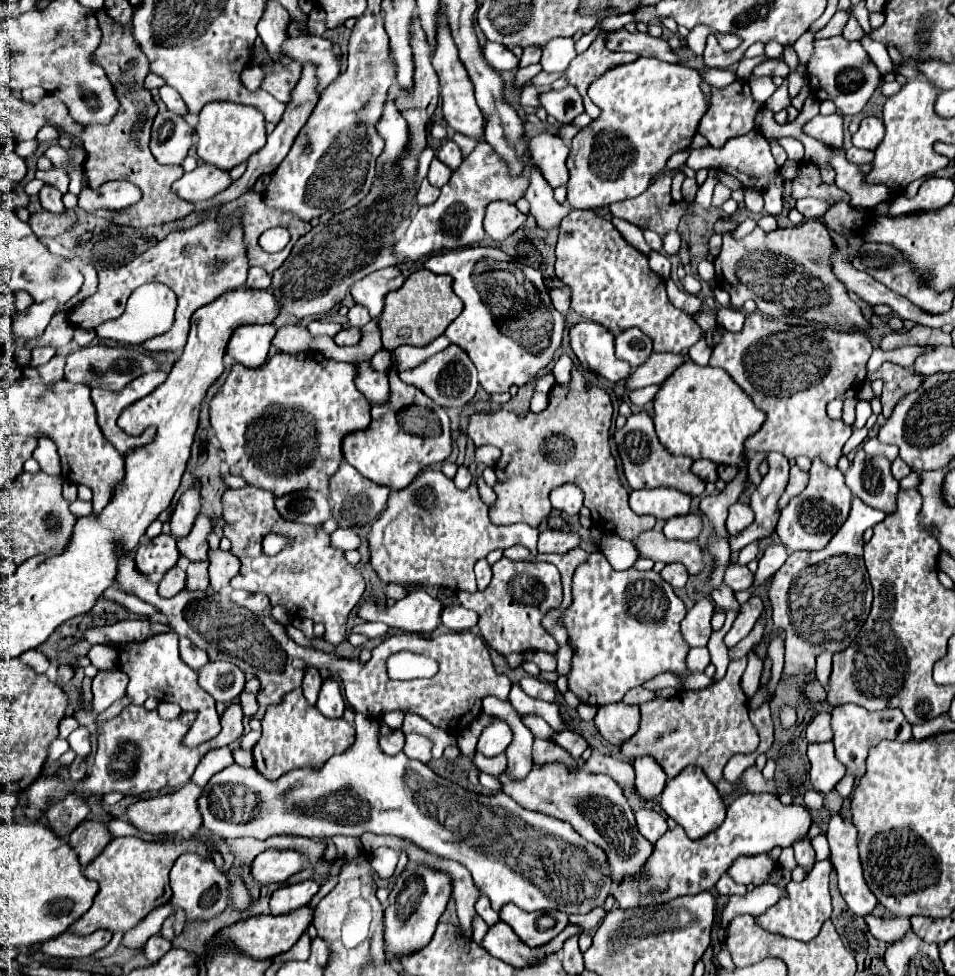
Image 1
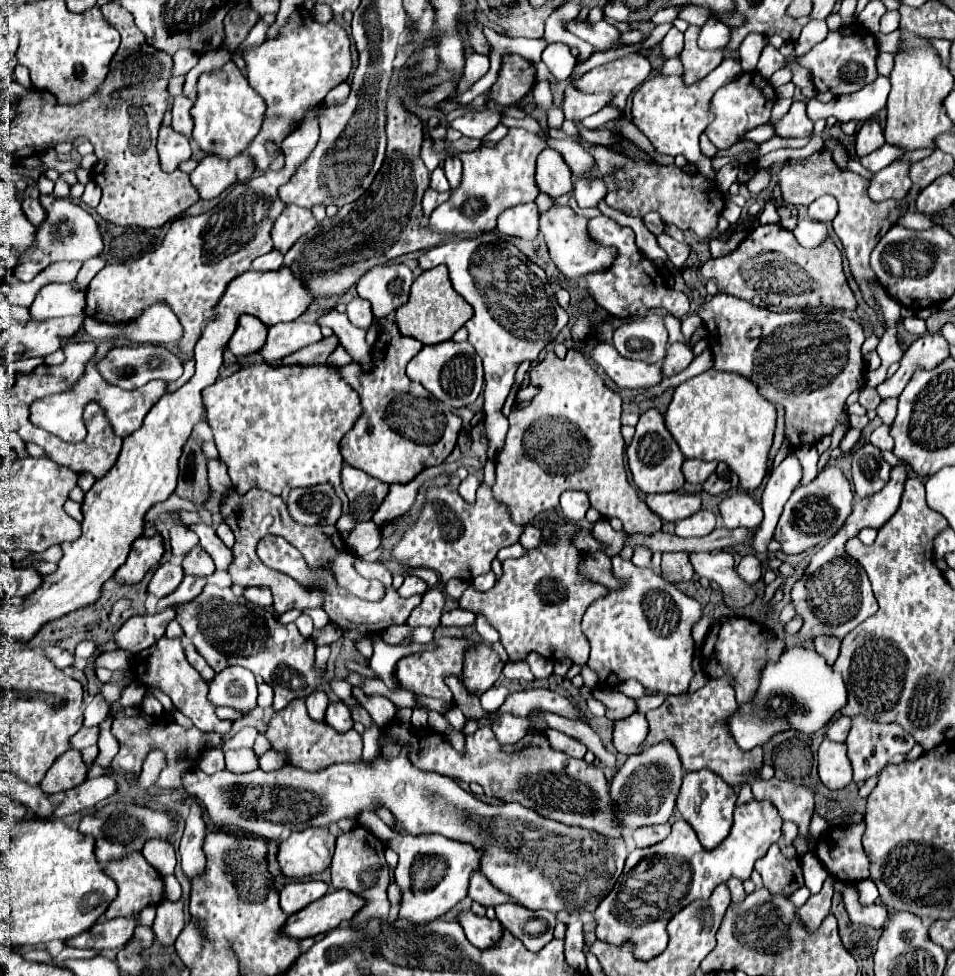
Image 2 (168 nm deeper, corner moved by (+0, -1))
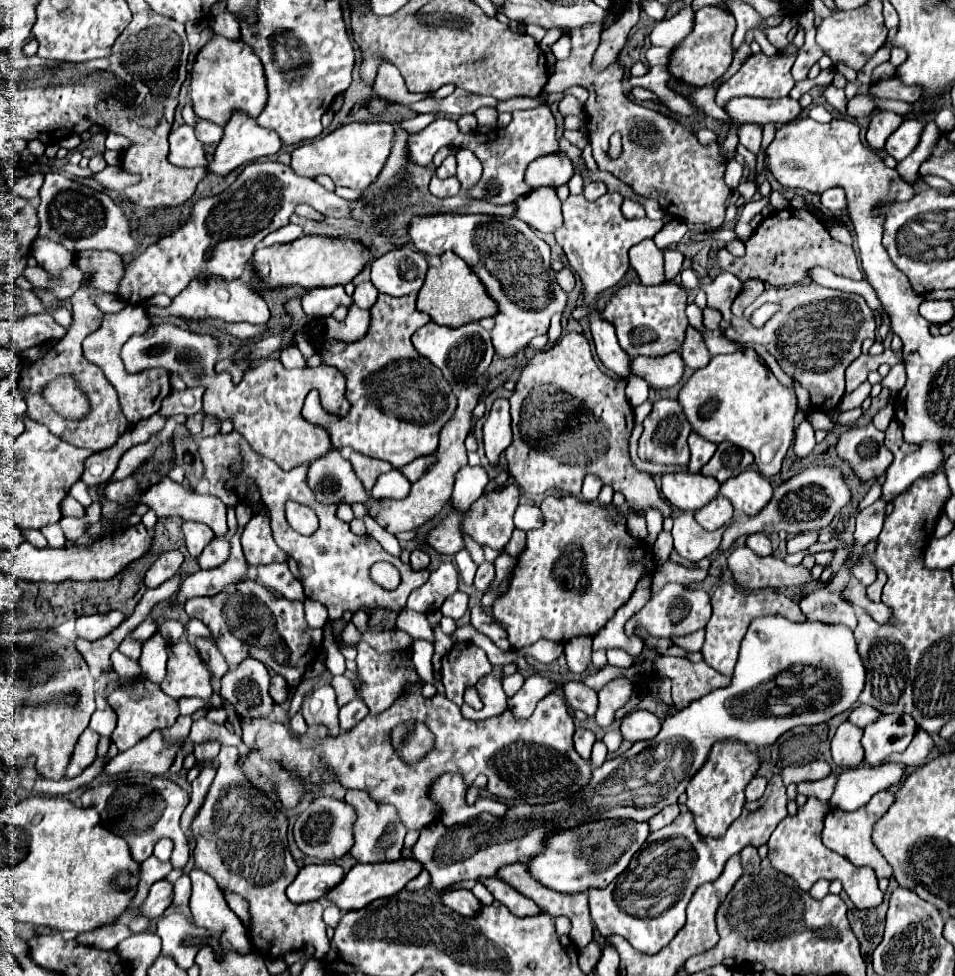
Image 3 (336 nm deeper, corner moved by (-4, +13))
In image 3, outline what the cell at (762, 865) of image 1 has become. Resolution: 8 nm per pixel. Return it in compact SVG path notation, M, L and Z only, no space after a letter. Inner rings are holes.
M808 797L808 801L802 807L798 807L798 813L782 819L780 825L776 827L776 831L772 833L772 837L768 841L768 849L770 849L768 859L774 869L794 877L794 881L798 881L800 889L804 889L804 891L808 891L818 879L828 879L828 881L838 879L858 909L872 909L872 907L880 905L882 897L884 897L884 893L878 889L878 879L876 879L874 871L870 867L854 867L848 859L840 857L838 853L828 849L820 839L820 833L824 827L824 817L826 817L828 809L830 809L828 801Z

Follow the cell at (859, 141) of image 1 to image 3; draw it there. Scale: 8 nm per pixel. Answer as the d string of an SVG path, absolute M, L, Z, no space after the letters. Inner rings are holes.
M876 111L872 115L868 133L866 133L866 141L872 149L884 149L888 135L892 135L900 123L904 121L902 115L896 115L892 111Z

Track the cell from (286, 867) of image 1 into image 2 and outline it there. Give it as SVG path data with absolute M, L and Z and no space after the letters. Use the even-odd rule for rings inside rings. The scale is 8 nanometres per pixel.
M308 829L292 833L278 843L276 861L280 871L290 879L304 879L330 867L336 837L328 829ZM330 843L330 855L328 855Z

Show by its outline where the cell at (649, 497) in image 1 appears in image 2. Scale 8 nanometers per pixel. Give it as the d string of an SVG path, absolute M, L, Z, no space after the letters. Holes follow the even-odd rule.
M650 493L644 503L664 521L680 521L700 511L700 495L694 493Z

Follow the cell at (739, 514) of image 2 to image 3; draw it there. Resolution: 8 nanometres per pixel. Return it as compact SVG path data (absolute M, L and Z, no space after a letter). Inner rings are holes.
M746 469L722 483L720 495L724 495L734 505L736 513L756 515L772 499L772 485L762 477L760 471Z

